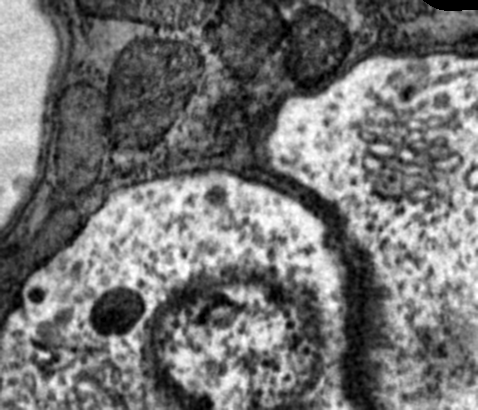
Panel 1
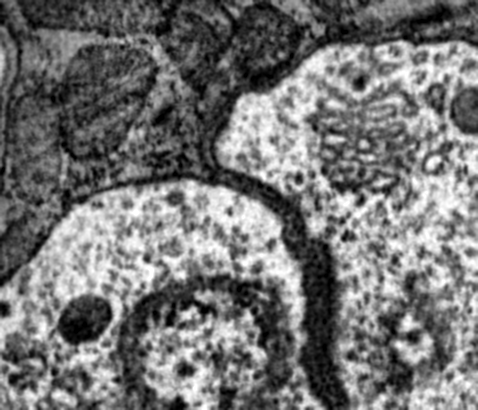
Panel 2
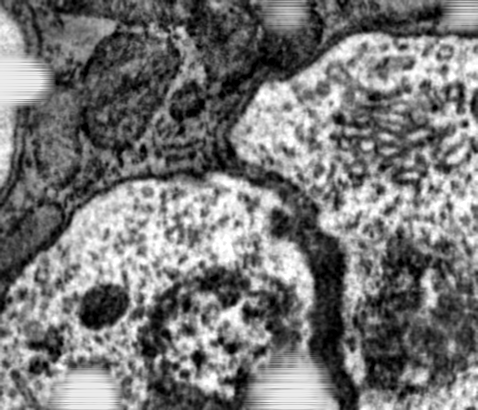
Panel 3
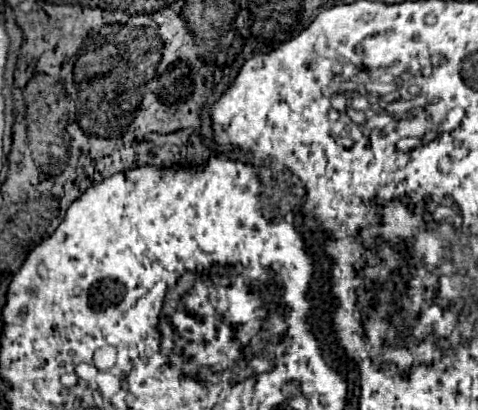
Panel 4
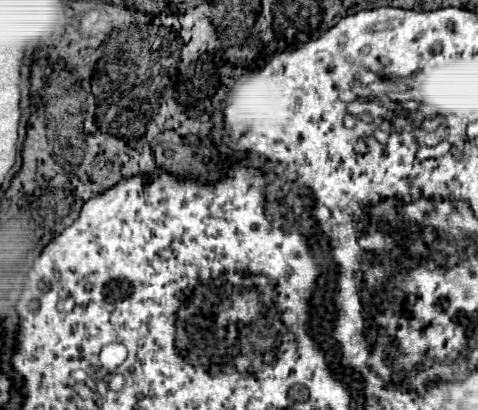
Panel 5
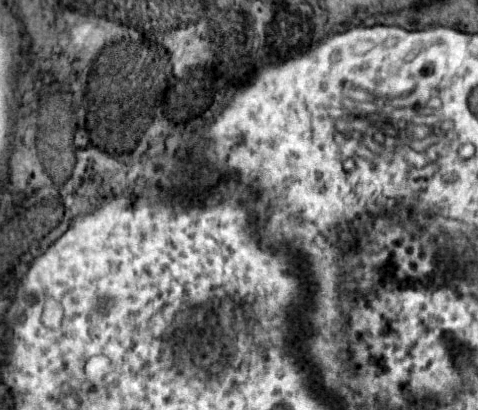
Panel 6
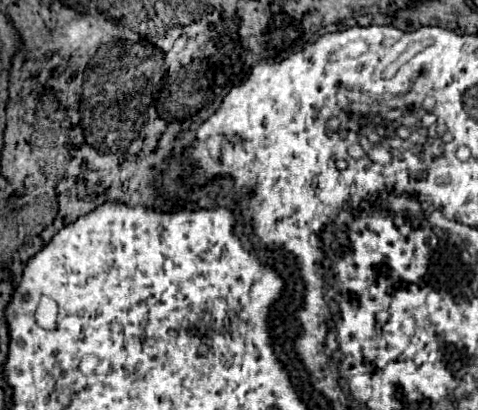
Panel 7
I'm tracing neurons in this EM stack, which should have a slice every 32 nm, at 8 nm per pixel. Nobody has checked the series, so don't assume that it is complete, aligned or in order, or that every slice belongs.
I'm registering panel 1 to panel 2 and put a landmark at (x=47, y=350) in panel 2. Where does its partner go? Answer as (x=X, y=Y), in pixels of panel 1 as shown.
(x=78, y=339)

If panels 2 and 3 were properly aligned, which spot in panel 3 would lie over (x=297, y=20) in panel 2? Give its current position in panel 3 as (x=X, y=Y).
(x=322, y=13)

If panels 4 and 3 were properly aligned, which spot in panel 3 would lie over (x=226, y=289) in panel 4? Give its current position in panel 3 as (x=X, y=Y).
(x=224, y=308)

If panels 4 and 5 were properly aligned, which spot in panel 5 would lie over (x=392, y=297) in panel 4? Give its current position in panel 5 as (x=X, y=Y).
(x=403, y=306)

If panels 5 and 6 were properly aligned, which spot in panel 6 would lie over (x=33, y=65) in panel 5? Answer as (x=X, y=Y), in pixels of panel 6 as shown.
(x=25, y=77)

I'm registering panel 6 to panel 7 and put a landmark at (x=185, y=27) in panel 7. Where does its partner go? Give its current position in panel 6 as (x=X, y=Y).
(x=189, y=28)

